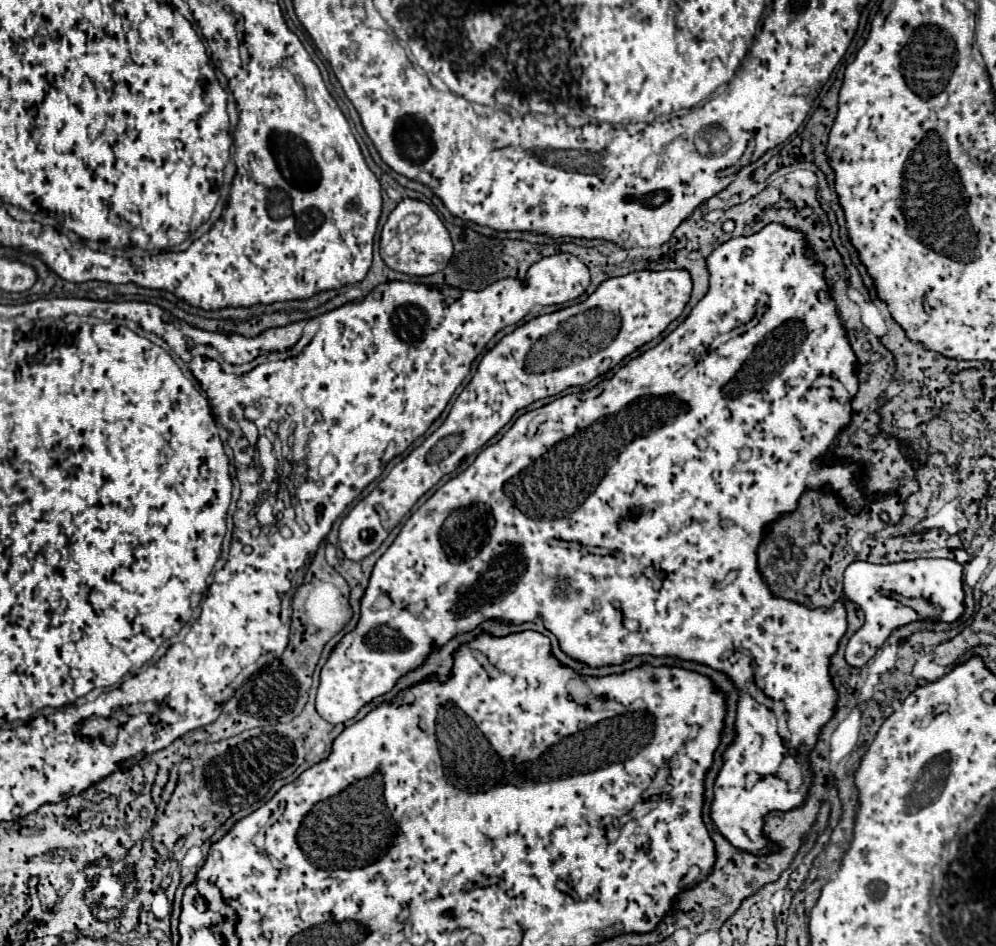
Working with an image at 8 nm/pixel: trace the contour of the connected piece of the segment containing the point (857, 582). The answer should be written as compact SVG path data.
M904 560L892 564L870 564L870 562L852 562L843 579L843 598L858 604L864 614L864 626L850 638L846 646L846 662L850 666L864 666L892 634L892 630L920 620L920 614L912 606L902 604L902 600L924 598L942 608L938 620L954 622L964 612L964 590L962 590L962 566L954 560Z

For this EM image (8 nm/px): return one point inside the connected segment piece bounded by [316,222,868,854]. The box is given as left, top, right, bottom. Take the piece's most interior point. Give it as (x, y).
(694, 497)

